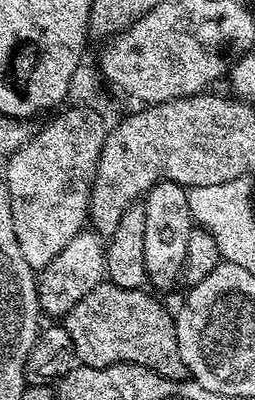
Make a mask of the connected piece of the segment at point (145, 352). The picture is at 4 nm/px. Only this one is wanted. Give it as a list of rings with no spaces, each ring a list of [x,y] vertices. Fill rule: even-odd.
[[[100,283],[84,299],[72,307],[64,318],[64,327],[74,343],[74,356],[79,362],[88,367],[112,367],[113,365],[139,365],[164,379],[173,381],[187,380],[188,374],[184,367],[184,359],[178,354],[176,343],[175,314],[169,313],[156,298],[153,292],[146,293],[145,288],[129,289],[116,287],[109,283]]]

